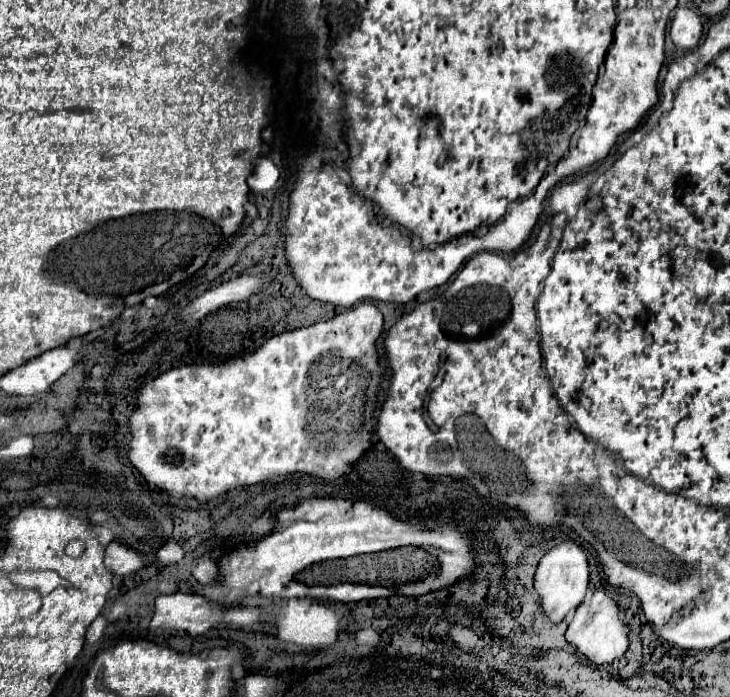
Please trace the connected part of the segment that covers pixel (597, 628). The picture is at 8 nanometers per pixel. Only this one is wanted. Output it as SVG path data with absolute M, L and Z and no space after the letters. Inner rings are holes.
M594 588L592 596L574 610L572 622L566 630L566 640L578 648L578 652L592 664L610 664L620 658L628 648L628 632L630 628L624 624L624 612L618 608L618 602L610 596L606 588Z

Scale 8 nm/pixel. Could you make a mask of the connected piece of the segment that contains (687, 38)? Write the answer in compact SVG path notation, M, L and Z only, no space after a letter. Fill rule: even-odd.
M676 8L672 20L672 40L676 46L684 50L692 50L698 46L702 38L702 20L692 8Z

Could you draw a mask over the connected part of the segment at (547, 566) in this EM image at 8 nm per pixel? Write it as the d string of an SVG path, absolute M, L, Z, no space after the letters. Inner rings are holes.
M566 538L542 556L542 560L538 564L538 570L536 570L536 578L534 578L534 588L540 594L542 608L544 608L546 616L554 624L562 622L568 616L568 612L574 610L584 600L588 580L590 580L588 552L582 546L578 546L574 540Z

